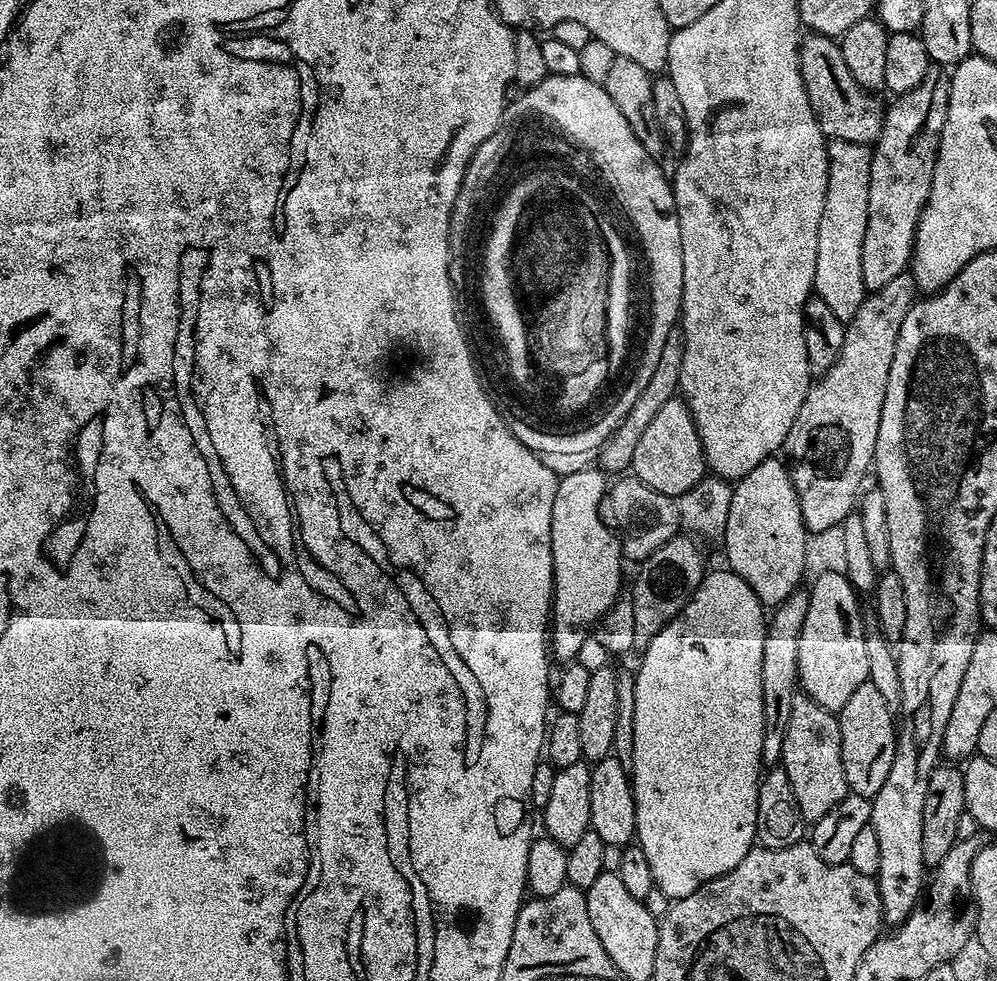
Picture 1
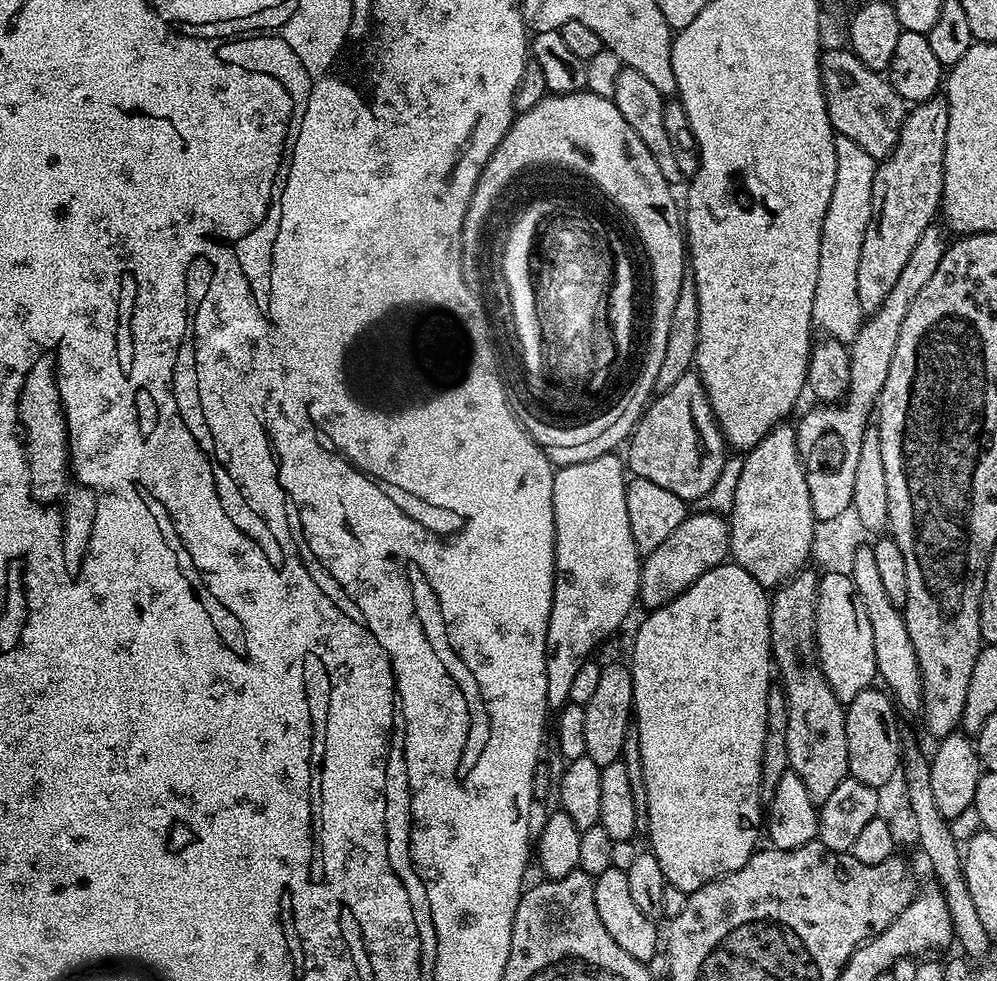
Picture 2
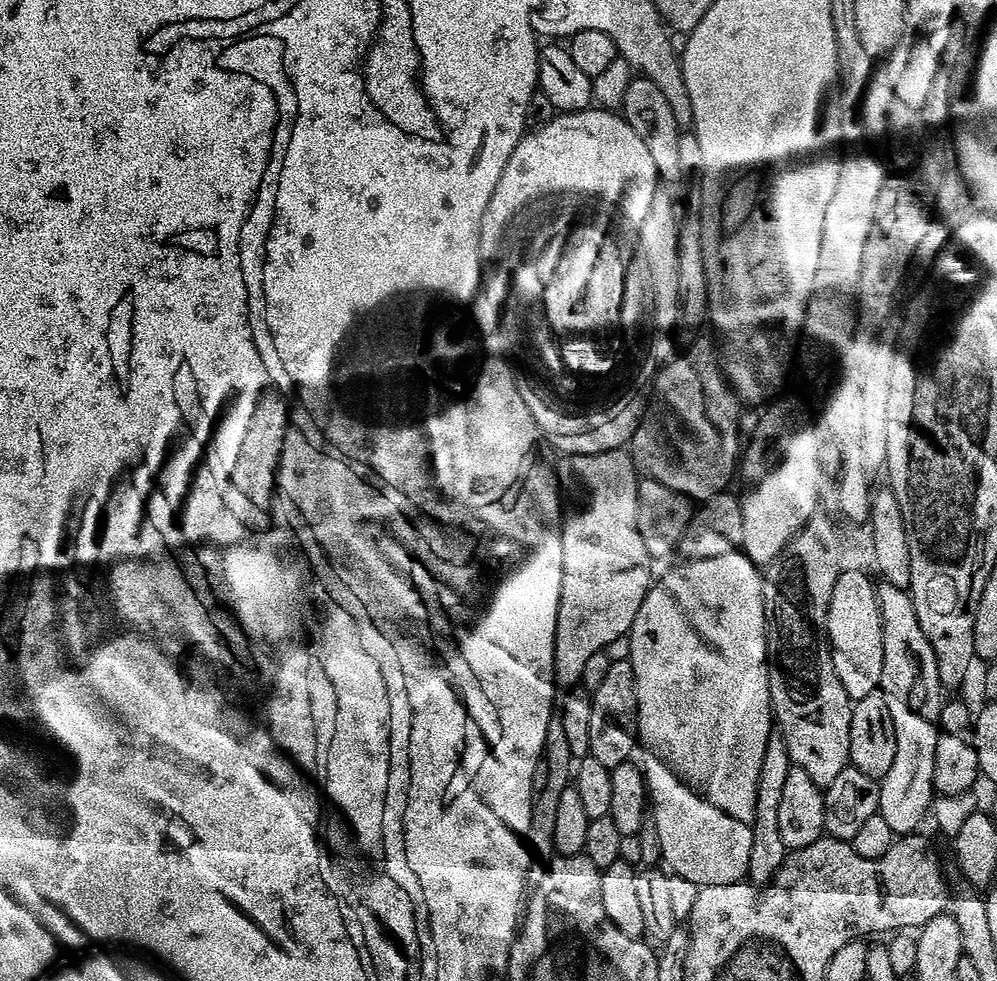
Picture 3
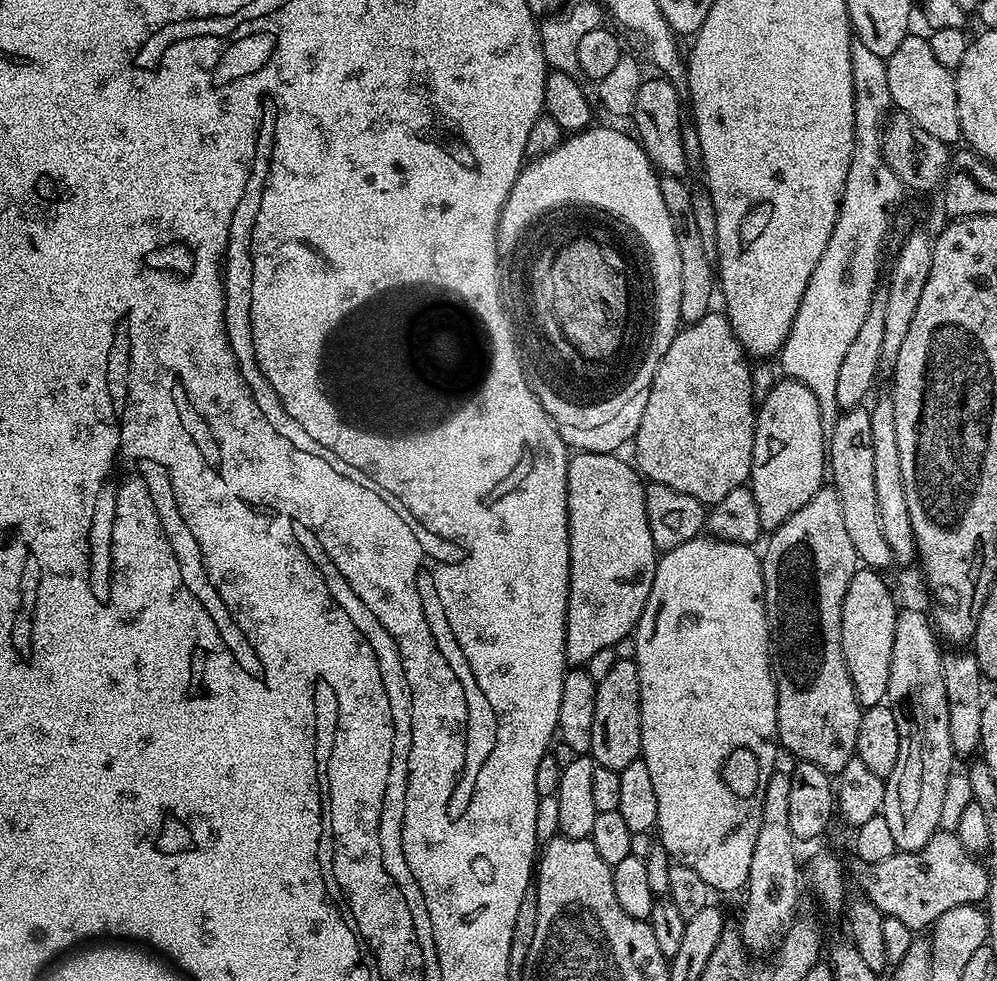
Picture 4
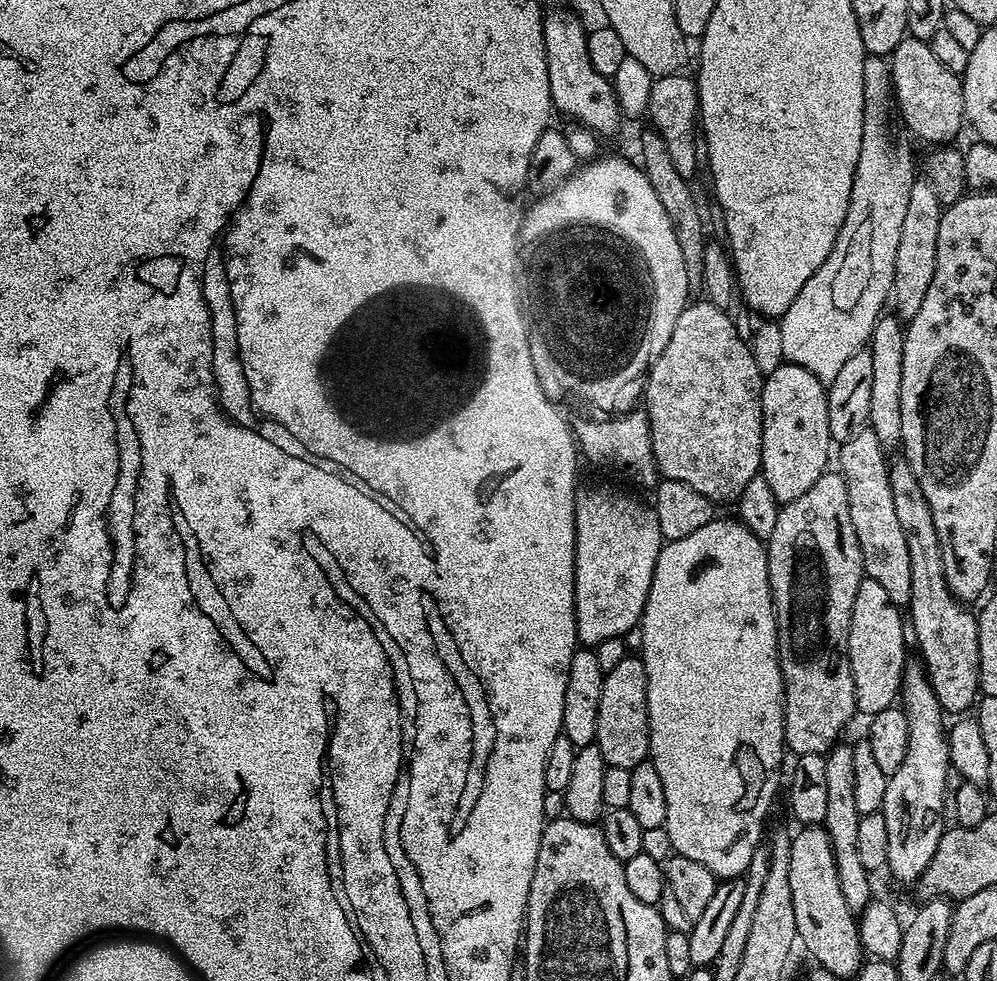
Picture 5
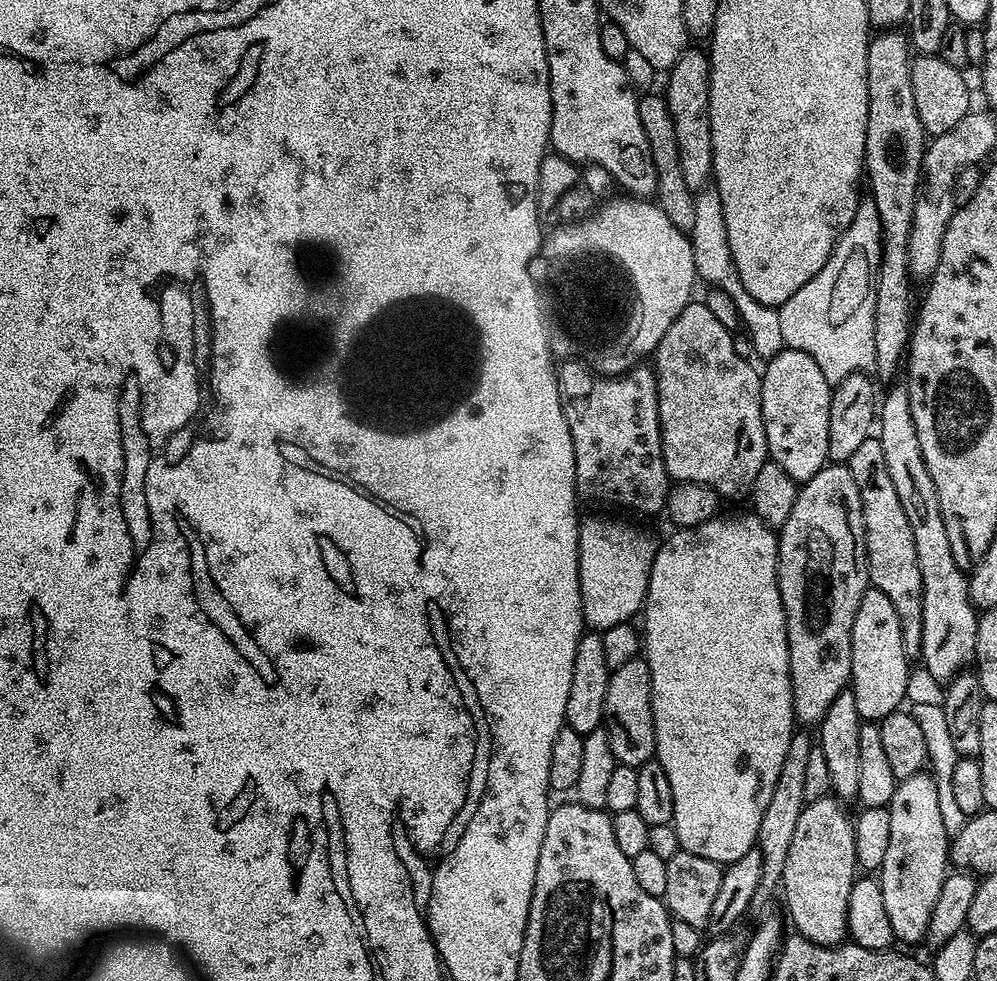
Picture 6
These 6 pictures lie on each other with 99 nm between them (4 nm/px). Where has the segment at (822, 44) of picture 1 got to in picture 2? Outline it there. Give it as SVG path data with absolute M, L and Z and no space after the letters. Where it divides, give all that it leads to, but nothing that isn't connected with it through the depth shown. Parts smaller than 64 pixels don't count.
M847 47L832 48L820 57L820 81L824 87L824 100L833 133L850 138L850 142L858 142L858 146L862 146L870 158L878 162L885 160L898 142L900 128L908 113L906 101L892 88L887 75L867 68Z

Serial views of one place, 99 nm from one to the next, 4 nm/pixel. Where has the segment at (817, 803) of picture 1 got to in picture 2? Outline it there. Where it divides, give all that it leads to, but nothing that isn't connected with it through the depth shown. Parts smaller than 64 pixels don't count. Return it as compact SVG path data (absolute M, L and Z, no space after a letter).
M801 570L784 581L770 596L770 638L772 639L772 658L778 673L778 684L788 703L786 722L786 746L788 747L788 767L802 778L810 798L823 802L834 794L838 782L849 779L848 751L846 750L845 705L834 694L822 674L820 659L816 653L816 593L820 591L817 573Z

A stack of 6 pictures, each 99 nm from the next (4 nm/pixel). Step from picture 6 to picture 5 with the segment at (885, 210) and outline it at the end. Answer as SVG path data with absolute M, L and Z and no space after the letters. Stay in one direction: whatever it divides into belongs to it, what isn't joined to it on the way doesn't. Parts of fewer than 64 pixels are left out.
M882 314L874 322L874 330L868 339L866 350L872 359L874 379L870 393L870 414L867 427L878 434L878 442L885 450L901 447L902 438L902 350L905 325L895 314Z

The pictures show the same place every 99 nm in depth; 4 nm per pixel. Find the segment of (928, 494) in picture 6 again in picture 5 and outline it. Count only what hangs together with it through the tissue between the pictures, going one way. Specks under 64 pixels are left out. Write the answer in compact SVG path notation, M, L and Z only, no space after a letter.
M893 459L888 477L894 494L894 514L898 514L898 522L902 522L902 534L906 534L906 547L910 550L910 602L906 605L910 632L916 635L916 644L920 647L919 659L941 709L948 714L964 714L981 695L978 616L968 609L971 607L956 599L946 582L942 546L938 542L938 530L934 530L930 502L926 502L926 494L922 494L922 486L918 486L914 470L910 470L907 460Z

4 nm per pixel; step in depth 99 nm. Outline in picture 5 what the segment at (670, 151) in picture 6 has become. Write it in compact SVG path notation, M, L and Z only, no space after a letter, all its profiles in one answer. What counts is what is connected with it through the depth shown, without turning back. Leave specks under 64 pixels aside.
M647 130L640 136L640 157L646 178L650 186L654 186L654 194L658 194L658 202L666 209L666 218L670 218L670 226L674 226L674 238L678 238L678 247L682 249L682 258L686 262L686 278L689 289L700 288L702 282L702 262L704 261L704 220L700 217L701 205L697 204L692 193L693 185L674 167L670 152L666 150L666 142L662 142L662 134Z

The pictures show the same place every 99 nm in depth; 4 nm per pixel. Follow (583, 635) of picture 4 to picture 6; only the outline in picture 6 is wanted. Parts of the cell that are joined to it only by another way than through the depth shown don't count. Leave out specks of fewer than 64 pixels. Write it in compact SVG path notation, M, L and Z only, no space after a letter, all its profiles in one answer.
M584 520L580 526L580 597L584 607L584 622L589 629L603 630L610 626L629 623L633 619L632 615L639 613L644 606L644 600L648 596L648 579L652 563L656 557L657 541L652 541L644 532L639 532L636 528L631 528L628 524L619 524L616 520Z

